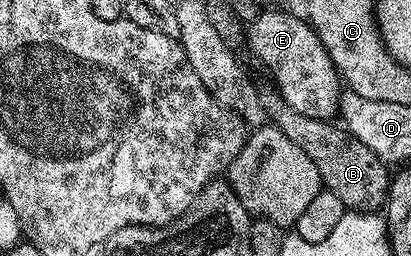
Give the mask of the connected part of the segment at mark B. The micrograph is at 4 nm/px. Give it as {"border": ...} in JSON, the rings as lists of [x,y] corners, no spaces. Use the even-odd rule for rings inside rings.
{"border":[[[271,92],[271,94],[262,93],[260,99],[268,121],[277,126],[283,132],[283,136],[287,136],[287,140],[295,140],[295,144],[299,144],[299,148],[303,148],[303,152],[307,152],[307,156],[311,156],[311,160],[315,160],[315,168],[319,168],[322,187],[330,190],[335,196],[339,196],[339,200],[343,200],[346,211],[377,212],[384,207],[389,197],[391,174],[390,171],[385,171],[387,169],[386,163],[378,158],[375,152],[371,152],[371,148],[364,146],[358,138],[350,136],[344,129],[338,128],[336,130],[333,127],[335,125],[330,124],[328,121],[312,119],[293,111],[277,92]]]}

